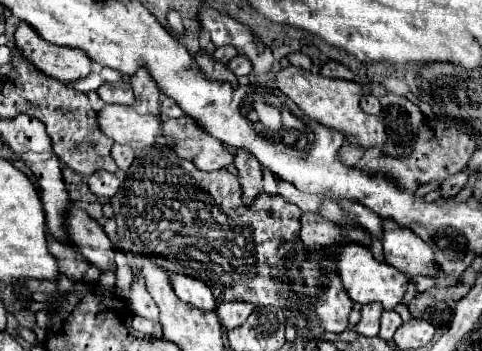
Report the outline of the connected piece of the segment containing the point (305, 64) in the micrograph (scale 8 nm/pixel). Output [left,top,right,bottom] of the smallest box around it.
[286,52,312,70]

